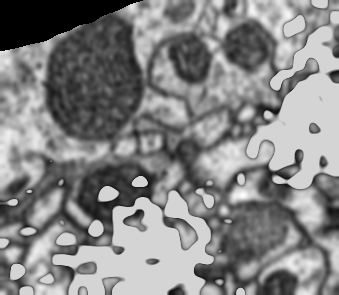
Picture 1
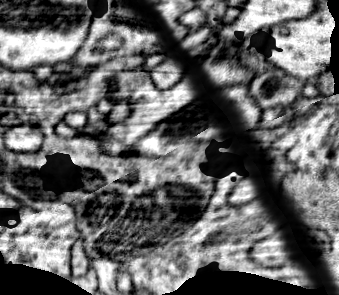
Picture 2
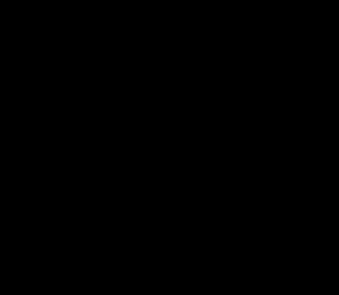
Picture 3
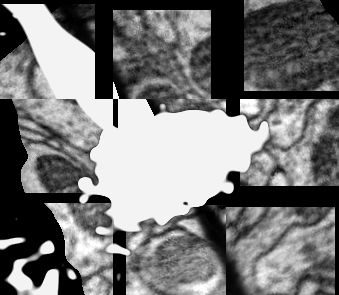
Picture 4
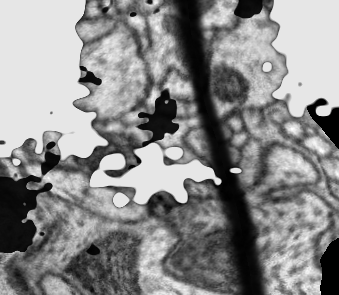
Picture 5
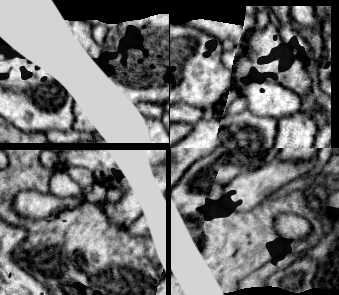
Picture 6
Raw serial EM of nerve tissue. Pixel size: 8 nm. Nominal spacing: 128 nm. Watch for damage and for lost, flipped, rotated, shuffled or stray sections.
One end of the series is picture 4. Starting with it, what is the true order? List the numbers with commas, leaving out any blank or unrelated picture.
4, 1, 5, 6, 2

